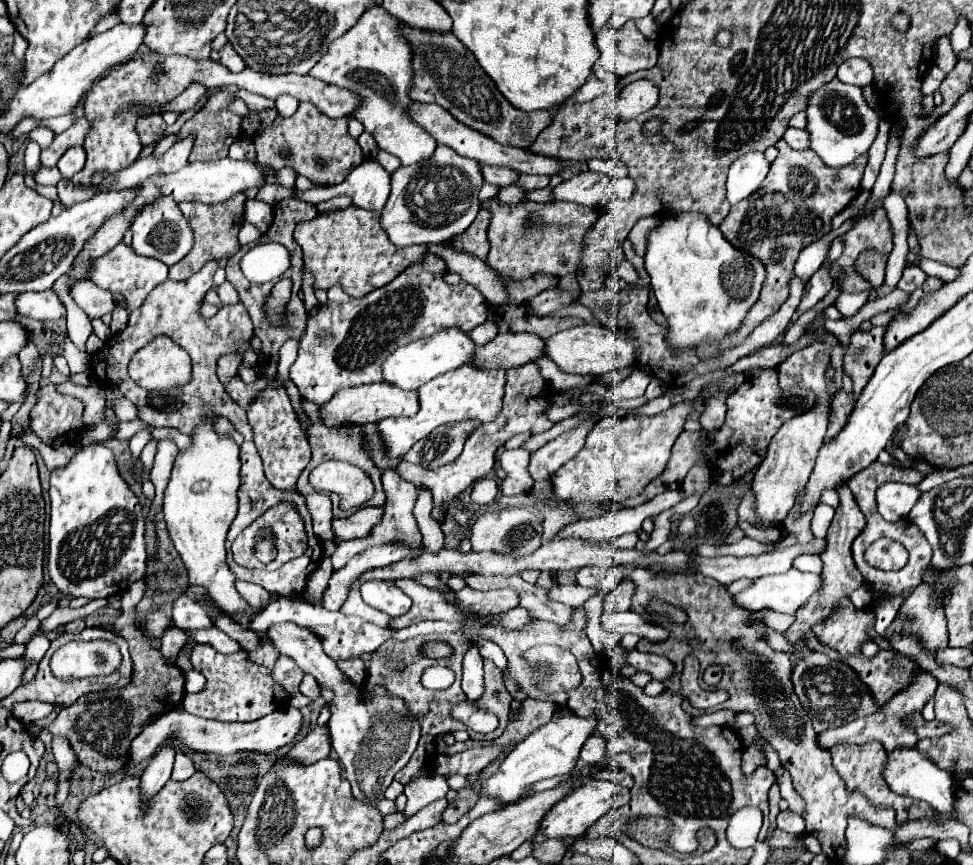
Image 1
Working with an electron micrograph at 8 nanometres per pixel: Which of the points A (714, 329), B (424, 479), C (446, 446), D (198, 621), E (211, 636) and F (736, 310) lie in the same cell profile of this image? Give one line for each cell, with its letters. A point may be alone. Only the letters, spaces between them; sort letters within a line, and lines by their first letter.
A F
B
C
D
E

